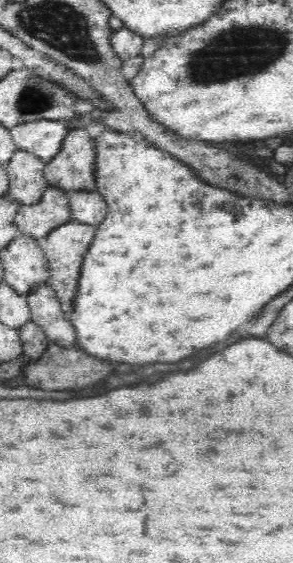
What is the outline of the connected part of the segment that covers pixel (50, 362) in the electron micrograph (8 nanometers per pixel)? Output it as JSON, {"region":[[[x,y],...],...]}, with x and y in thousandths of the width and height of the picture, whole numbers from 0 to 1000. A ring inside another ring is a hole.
{"region":[[[171,611],[140,636],[119,641],[106,639],[85,648],[75,675],[61,684],[72,691],[99,686],[154,691],[154,694],[283,691],[283,687],[331,684],[338,677],[365,673],[379,663],[386,663],[386,652],[365,641],[304,631],[294,623],[270,620],[270,616],[201,616]]]}

